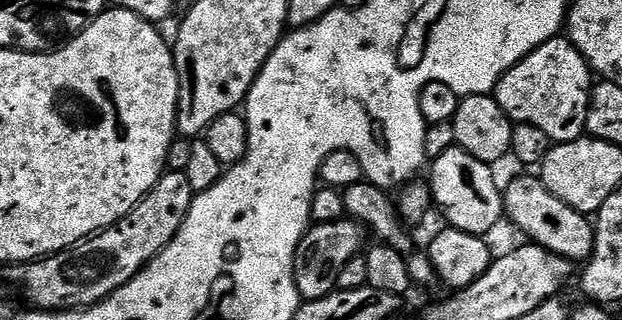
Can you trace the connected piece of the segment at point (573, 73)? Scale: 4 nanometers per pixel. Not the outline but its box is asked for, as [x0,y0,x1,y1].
[493,35,593,143]

